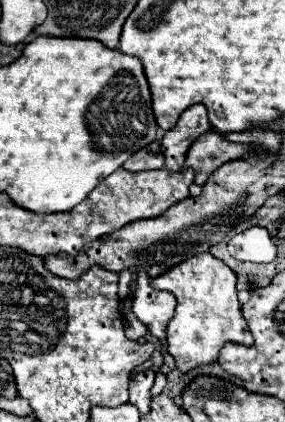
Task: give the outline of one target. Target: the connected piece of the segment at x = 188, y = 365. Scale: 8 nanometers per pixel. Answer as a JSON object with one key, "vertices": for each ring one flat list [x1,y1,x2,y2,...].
{"vertices":[[200,253,164,275,150,279,150,285,158,291,168,291,176,297,178,307,172,323,168,323,166,341,168,353,174,357,178,371,188,373,198,365,208,365,218,361,220,349,226,343,252,345,254,339,248,333,244,323,240,303,236,297,236,275,220,259,210,253]]}

